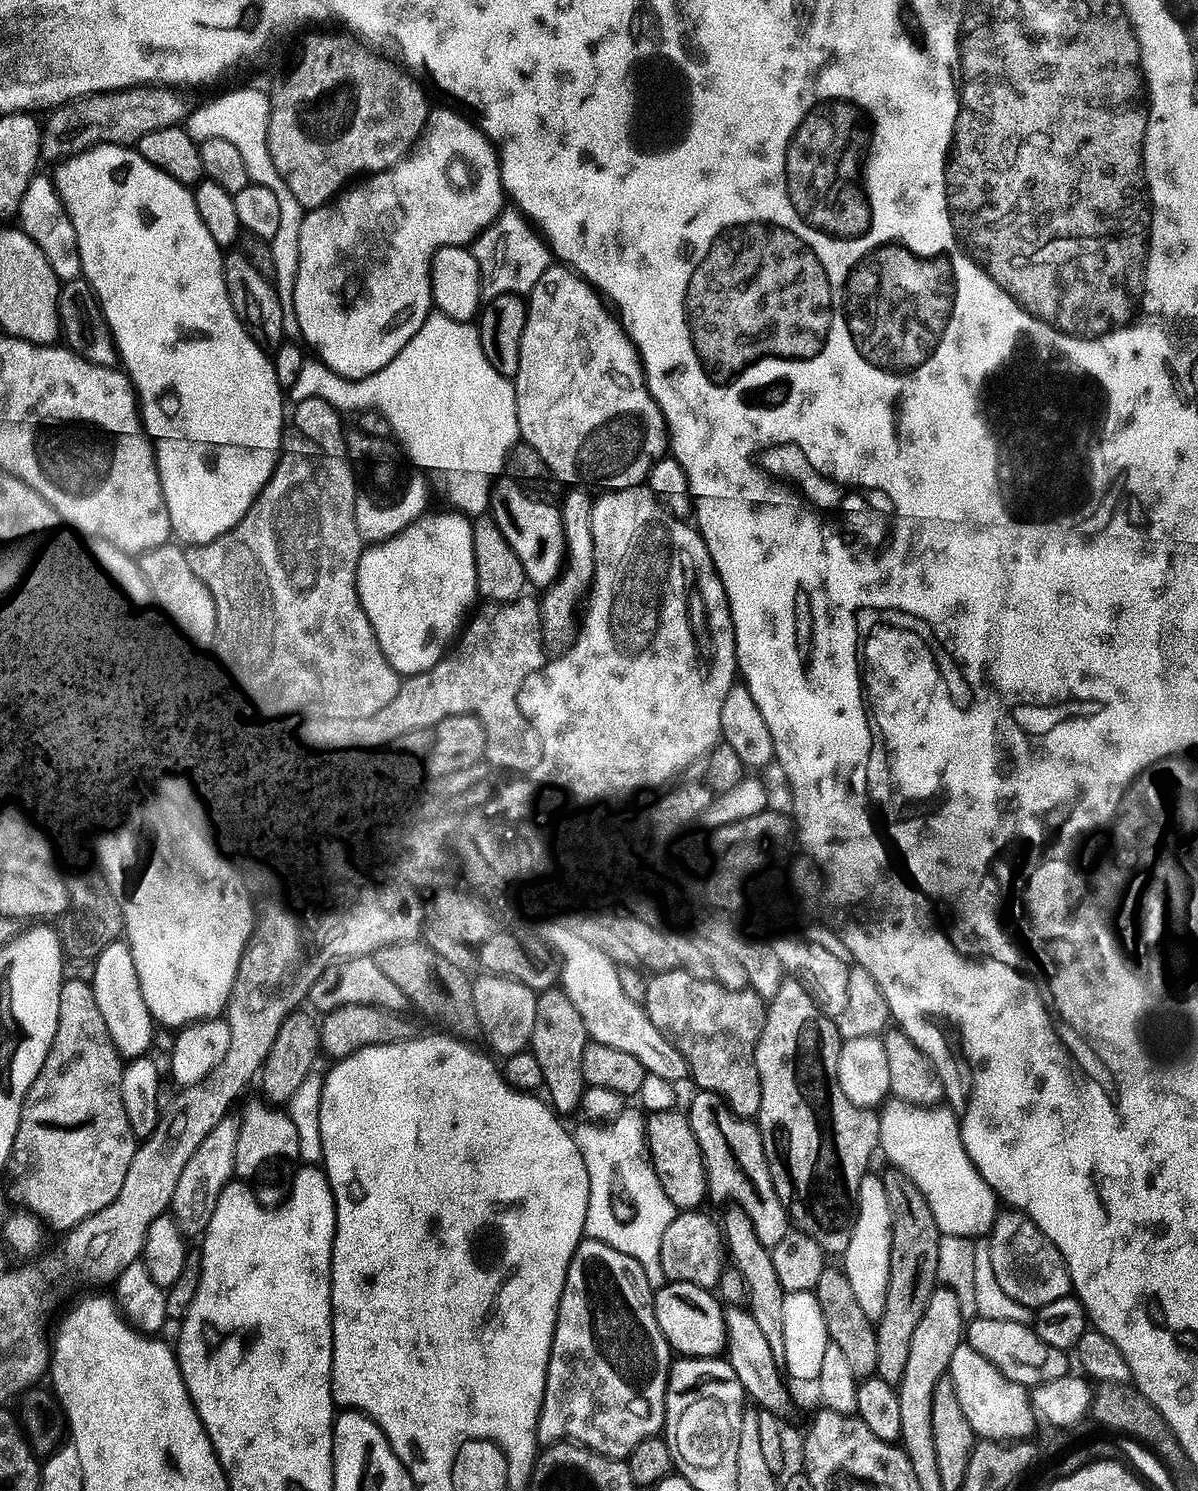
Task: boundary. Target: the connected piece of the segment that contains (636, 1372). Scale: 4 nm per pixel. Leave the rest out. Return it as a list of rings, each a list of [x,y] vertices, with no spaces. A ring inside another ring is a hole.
[[[587,1238],[581,1240],[580,1249],[574,1254],[574,1258],[568,1267],[568,1281],[560,1299],[560,1309],[556,1319],[556,1337],[552,1343],[550,1375],[546,1378],[544,1405],[540,1411],[539,1443],[548,1446],[561,1442],[575,1442],[600,1456],[609,1456],[612,1460],[627,1461],[632,1452],[638,1450],[638,1446],[642,1446],[642,1442],[655,1440],[665,1431],[668,1418],[668,1374],[673,1363],[673,1350],[666,1342],[662,1330],[658,1330],[656,1297],[651,1288],[651,1283],[647,1280],[646,1270],[634,1258],[628,1257],[600,1241]]]

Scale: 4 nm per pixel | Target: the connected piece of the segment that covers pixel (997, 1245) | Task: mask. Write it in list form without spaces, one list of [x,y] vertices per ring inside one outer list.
[[[1004,1210],[997,1215],[990,1233],[990,1262],[994,1262],[998,1286],[1002,1286],[1014,1302],[1027,1308],[1039,1310],[1050,1306],[1050,1302],[1058,1302],[1058,1298],[1073,1295],[1072,1275],[1058,1246],[1054,1246],[1022,1212]]]

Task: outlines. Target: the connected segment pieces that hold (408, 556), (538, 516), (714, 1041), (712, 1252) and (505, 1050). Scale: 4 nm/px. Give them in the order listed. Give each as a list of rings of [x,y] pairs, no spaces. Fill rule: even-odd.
[[[452,510],[445,516],[432,515],[417,520],[400,536],[369,547],[358,566],[362,606],[390,666],[404,678],[440,664],[465,623],[464,615],[478,600],[473,521]]]
[[[500,478],[492,489],[490,515],[502,530],[506,542],[510,542],[510,550],[518,554],[518,562],[522,562],[522,570],[526,570],[529,585],[533,589],[540,588],[539,590],[551,588],[563,576],[568,562],[568,547],[560,508],[552,502],[534,500],[512,480]]]
[[[677,970],[672,972],[657,972],[648,980],[648,989],[646,990],[646,1002],[642,1006],[644,1011],[647,1012],[650,1022],[654,1022],[654,1026],[658,1026],[658,1030],[662,1030],[662,1034],[668,1039],[669,1042],[675,1046],[682,1054],[682,1058],[686,1058],[688,1063],[688,1070],[690,1073],[691,1083],[696,1083],[696,1088],[701,1092],[709,1092],[710,1094],[720,1096],[724,1101],[727,1111],[732,1112],[736,1116],[740,1116],[744,1120],[755,1121],[760,1114],[760,1107],[762,1106],[762,1082],[758,1074],[758,1062],[756,1055],[758,1054],[758,1042],[762,1038],[762,1030],[764,1023],[768,1017],[768,1009],[766,1002],[761,997],[751,990],[744,992],[735,992],[728,990],[715,979],[710,981],[703,981],[699,978],[694,978],[694,974],[687,970]]]
[[[681,1211],[666,1236],[662,1239],[661,1262],[669,1281],[678,1284],[693,1284],[699,1288],[716,1290],[724,1276],[726,1264],[726,1241],[719,1223],[716,1224],[704,1212]]]
[[[480,974],[473,979],[473,994],[483,1039],[501,1059],[507,1060],[531,1047],[539,1008],[539,995],[532,988],[503,976]]]

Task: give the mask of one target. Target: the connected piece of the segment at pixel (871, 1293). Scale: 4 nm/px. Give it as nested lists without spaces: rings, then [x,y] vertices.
[[[869,1174],[864,1177],[860,1187],[858,1211],[854,1234],[850,1246],[842,1257],[842,1271],[850,1282],[854,1295],[858,1297],[866,1318],[880,1321],[886,1310],[886,1294],[890,1282],[890,1250],[892,1249],[892,1215],[890,1198],[886,1198],[886,1186],[879,1175]]]

